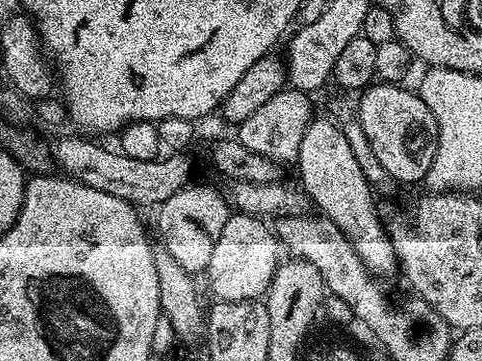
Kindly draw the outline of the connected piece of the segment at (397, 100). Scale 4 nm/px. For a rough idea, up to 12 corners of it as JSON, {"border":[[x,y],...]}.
{"border":[[370,84],[357,117],[383,170],[420,185],[437,149],[427,102]]}

